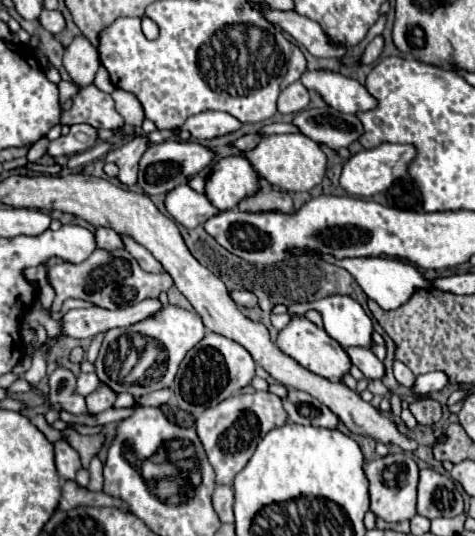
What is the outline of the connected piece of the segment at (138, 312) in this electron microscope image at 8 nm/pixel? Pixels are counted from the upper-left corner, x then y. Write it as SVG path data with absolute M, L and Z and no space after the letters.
M146 299L139 305L123 307L123 309L103 309L103 307L89 307L89 309L71 309L63 315L63 333L77 339L91 339L97 333L105 333L115 327L129 327L137 321L153 317L163 303L157 299Z

